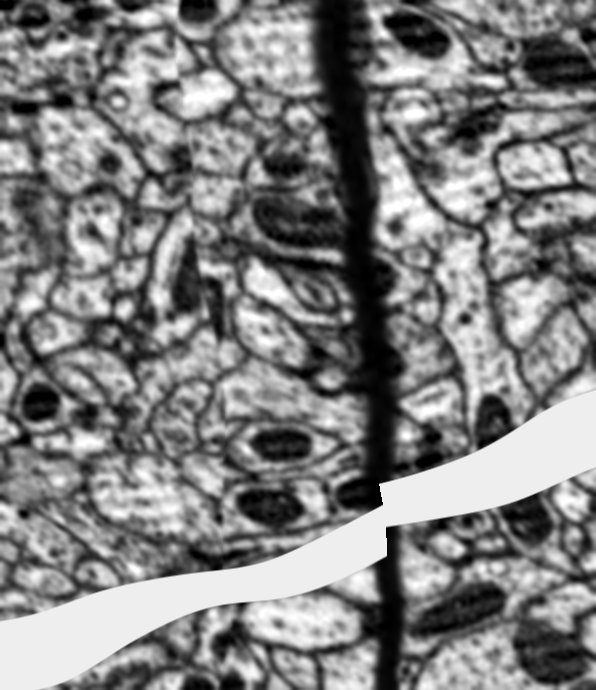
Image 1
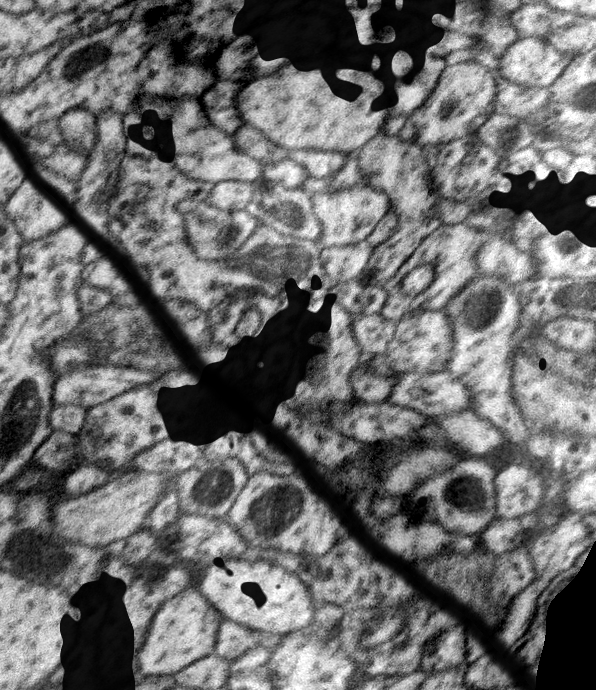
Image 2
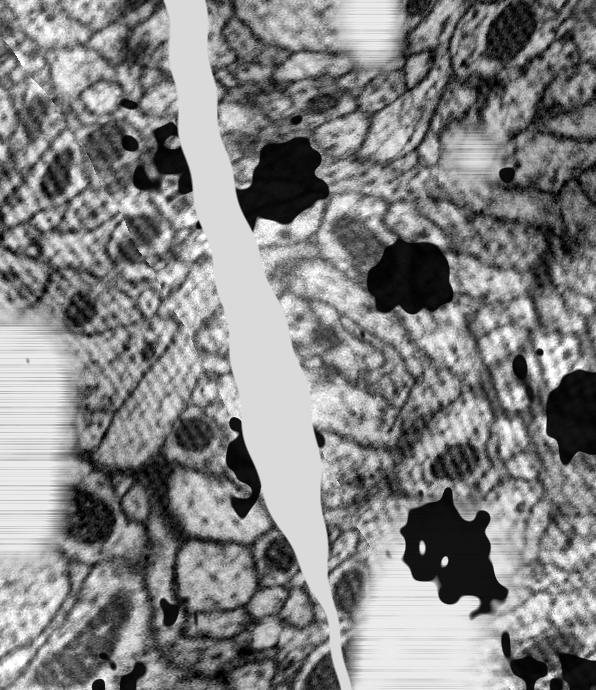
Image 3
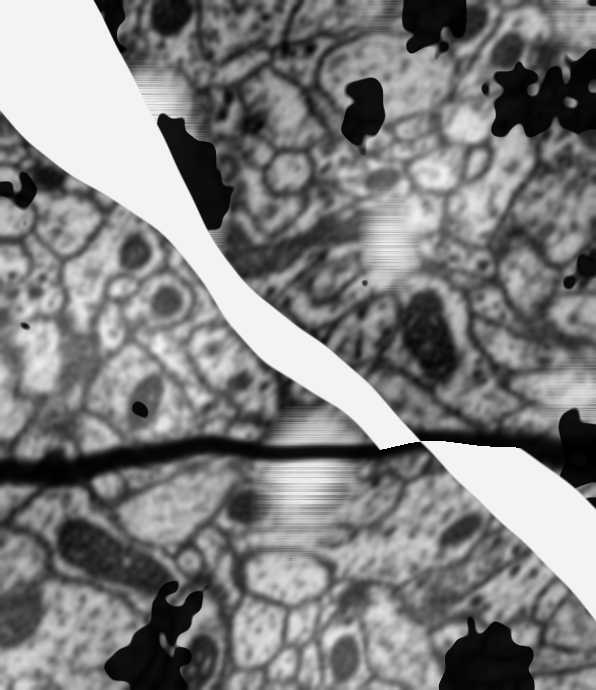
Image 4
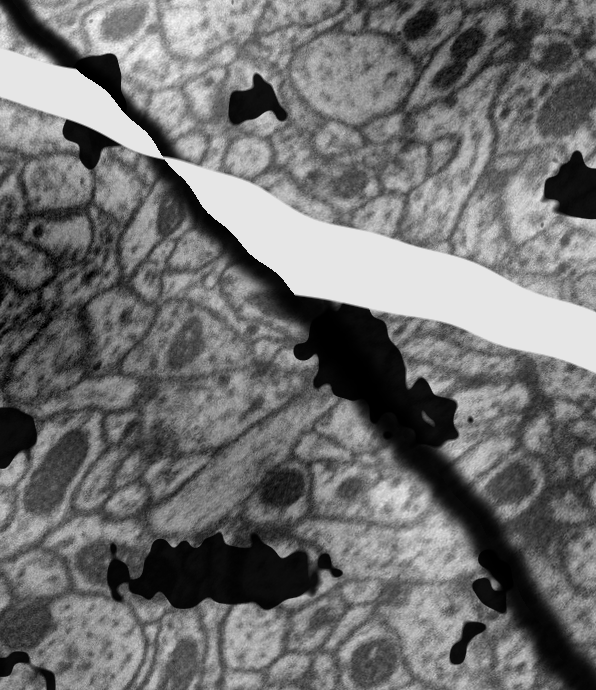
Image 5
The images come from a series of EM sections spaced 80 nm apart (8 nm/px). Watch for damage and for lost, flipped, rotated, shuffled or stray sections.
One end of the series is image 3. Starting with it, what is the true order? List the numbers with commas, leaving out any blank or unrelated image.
3, 5, 4, 1, 2

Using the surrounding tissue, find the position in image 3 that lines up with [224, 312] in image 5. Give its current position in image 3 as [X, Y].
[114, 271]

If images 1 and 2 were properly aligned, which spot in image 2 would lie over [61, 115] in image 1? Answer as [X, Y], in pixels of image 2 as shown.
[469, 231]

